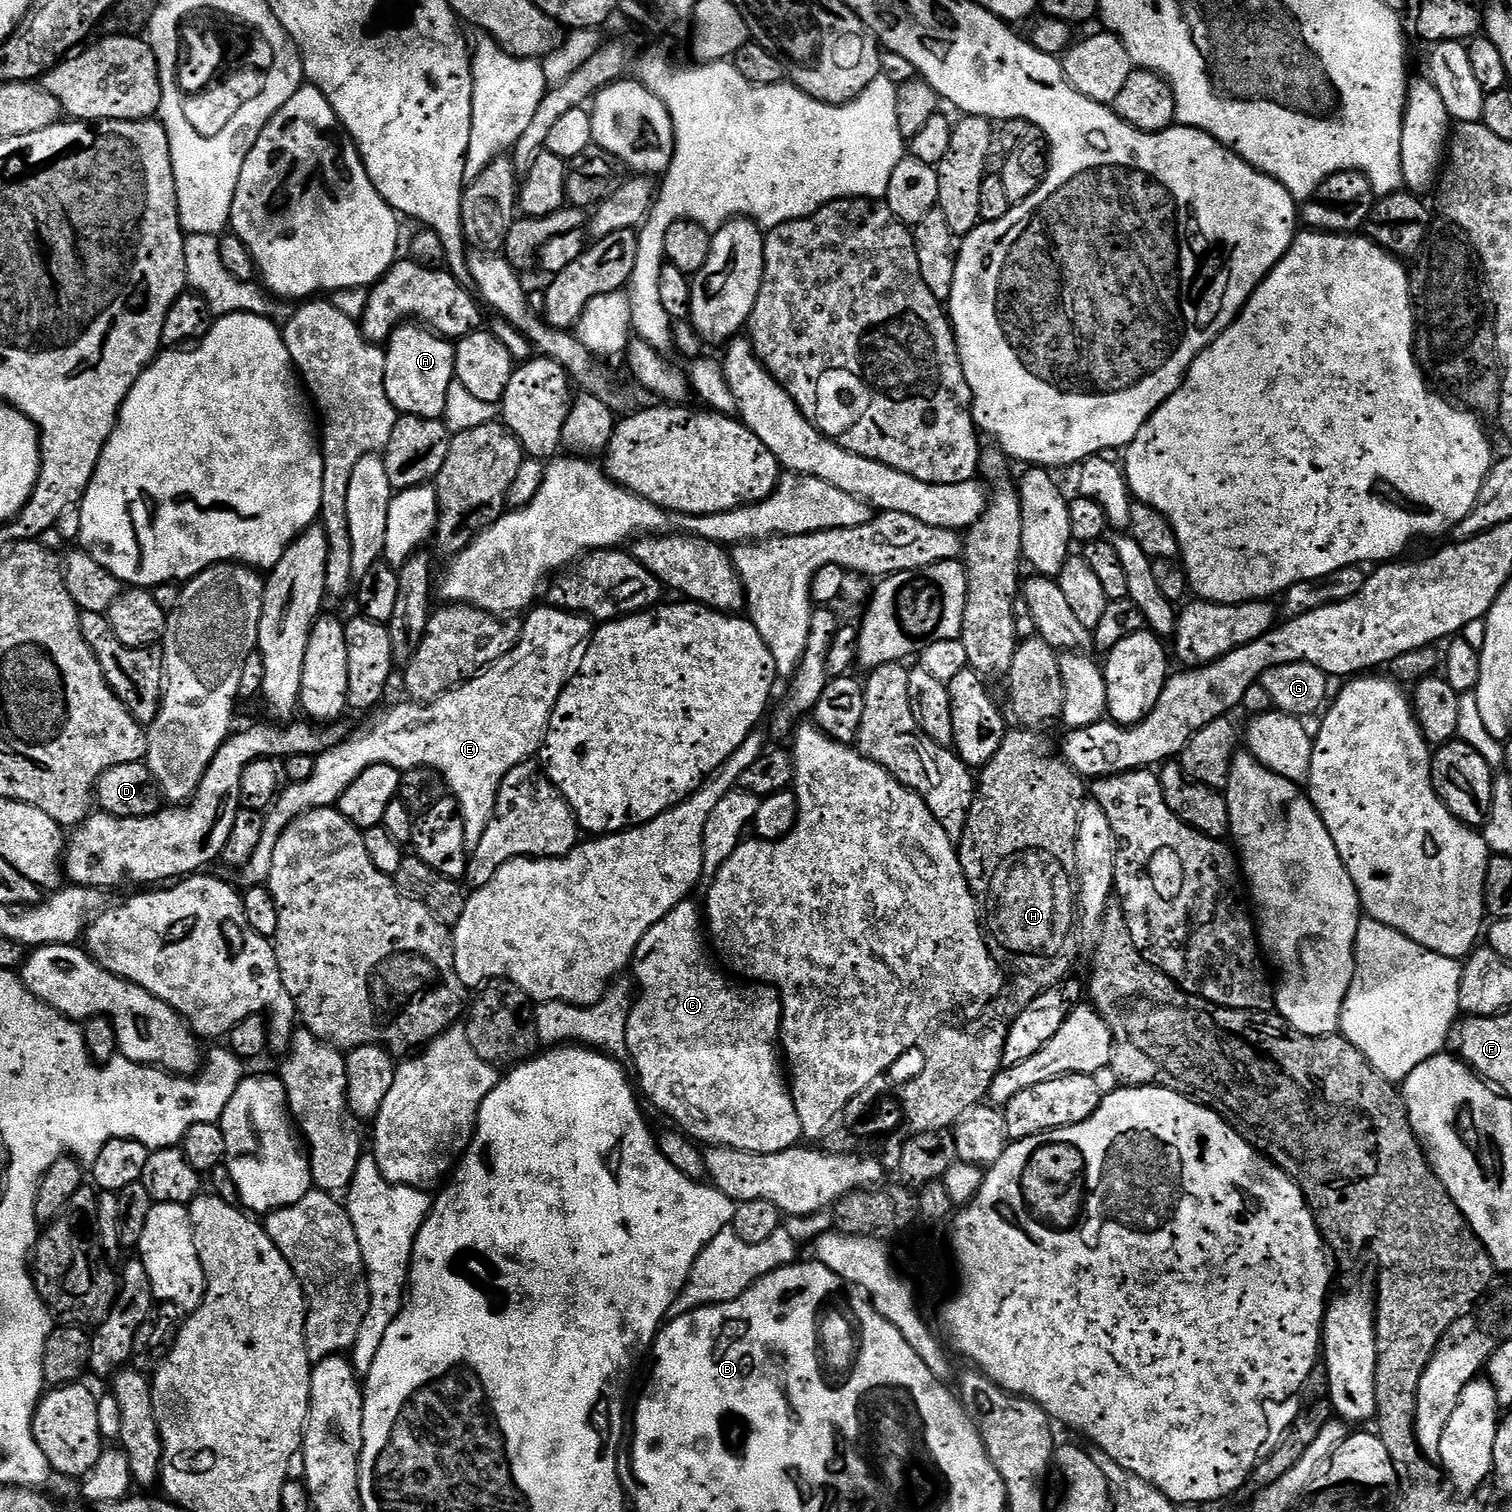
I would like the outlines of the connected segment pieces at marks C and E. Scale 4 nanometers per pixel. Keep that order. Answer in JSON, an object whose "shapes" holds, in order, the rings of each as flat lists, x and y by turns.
{"shapes":[[[685,902,680,904,674,910,670,910,670,914,666,914,666,918,662,918,662,922,658,922,651,928,649,932,642,938,642,942,639,946,636,947,636,954,634,957,634,969,636,968,636,980,634,979,635,987,638,991,634,996,634,1003,632,1009,630,1010,630,1018,628,1019,628,1025,626,1026,626,1042,628,1043,628,1060,630,1064,633,1064,636,1067,636,1076,635,1079,638,1081,638,1088,641,1093,644,1092,648,1095,648,1100,657,1108,660,1112,665,1112,670,1119,673,1120,675,1127,677,1129,683,1130,691,1139,699,1142,704,1146,719,1146,722,1148,737,1148,738,1150,746,1150,747,1152,757,1152,758,1154,774,1154,775,1152,781,1152,787,1148,797,1147,802,1140,802,1122,798,1122,798,1110,794,1106,794,1098,792,1097,792,1089,790,1087,789,1081,786,1079,785,1069,782,1067,782,1052,778,1047,780,1043,780,993,776,991,775,988,770,984,761,984,759,982,748,982,740,984,731,984,718,969,712,965,712,956,713,953,710,951,709,945,706,943,705,936,706,928,702,923,702,912,695,908,692,905,692,902]],[[533,607,527,613,528,621,523,621,519,644,510,649,497,664,484,669,479,676,472,677,459,688,453,688,451,692,444,693,428,704,396,704,393,708,386,709,369,728,362,729,357,736,349,735,335,747,328,748,315,757,314,774,310,774,306,782,288,784,277,795,270,811,265,815,262,842,258,842,258,850,254,850,248,863,238,872,244,886,267,885,270,866,274,862,274,846,278,846,280,835,288,826,312,808,333,807,340,801,342,794,346,794,350,782,362,774,362,770,370,770,370,766,379,764,401,770,433,768,440,772,447,784,447,791,460,804,460,813,466,826,466,846,469,850,476,848,478,842,482,842,482,834,486,834,486,826,490,826,502,778,506,778,514,766,533,759,544,747,544,735,548,732,554,706,562,690,572,681,574,674,578,674,582,658,586,658,586,650,592,641,594,624,589,617,566,612,563,608,540,607]]]}

